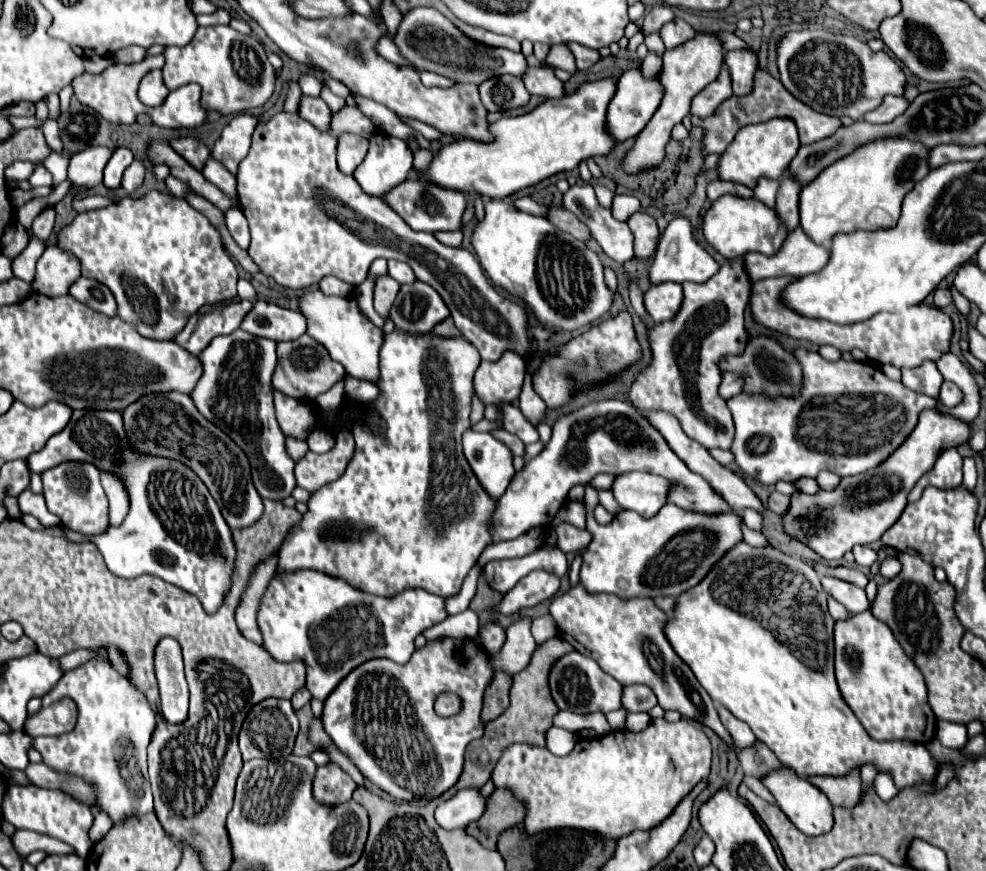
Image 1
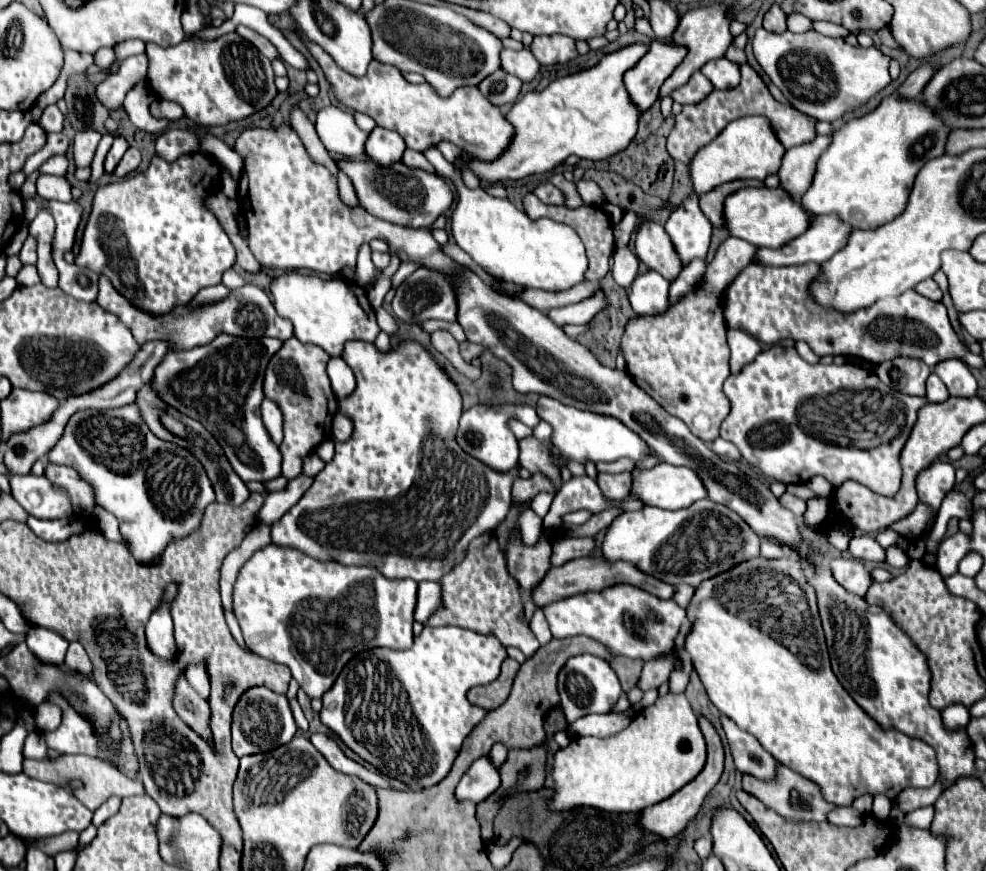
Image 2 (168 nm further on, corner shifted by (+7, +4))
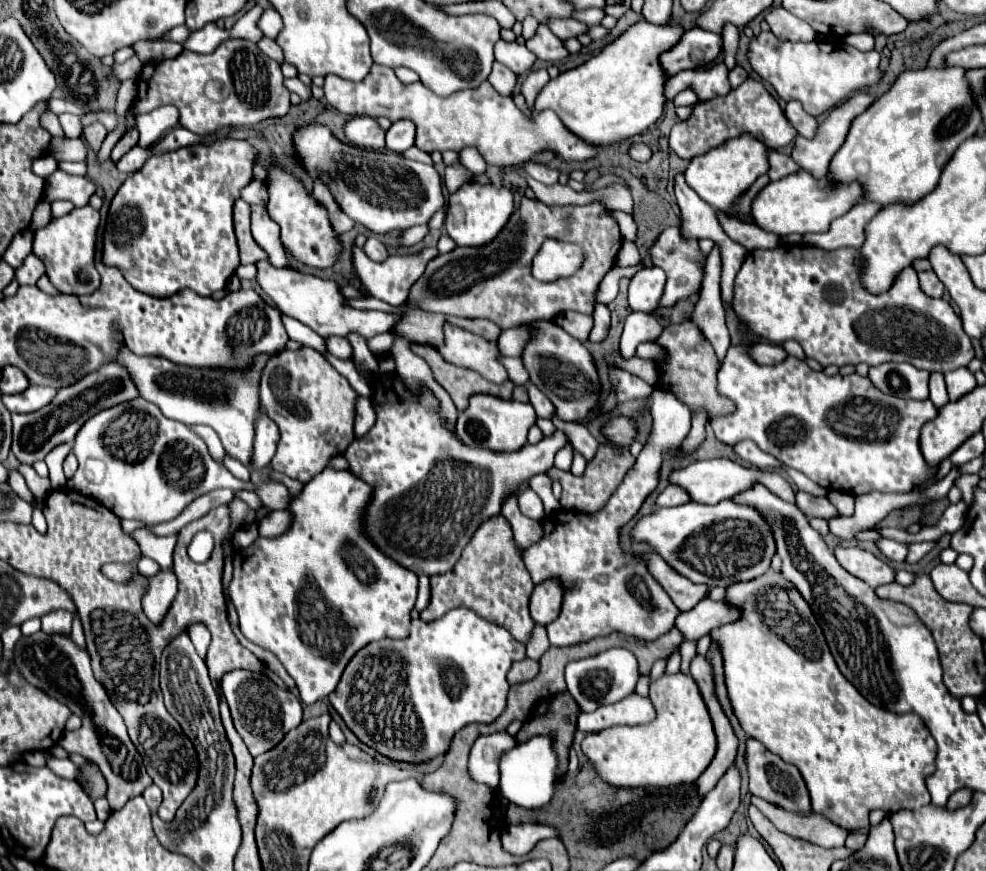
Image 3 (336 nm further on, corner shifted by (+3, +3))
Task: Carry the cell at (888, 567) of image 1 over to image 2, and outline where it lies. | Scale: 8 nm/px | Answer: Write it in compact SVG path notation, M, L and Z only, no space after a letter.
M891 545L891 547L887 549L887 563L893 565L893 567L905 567L905 565L909 563L909 555L907 555L901 547Z

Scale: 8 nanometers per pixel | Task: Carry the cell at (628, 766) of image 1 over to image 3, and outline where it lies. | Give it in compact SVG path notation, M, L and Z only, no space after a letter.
M685 674L661 676L651 684L649 698L655 706L655 720L639 726L617 726L589 734L581 750L593 764L597 776L613 788L669 788L695 782L715 756L717 740L707 708L693 678Z

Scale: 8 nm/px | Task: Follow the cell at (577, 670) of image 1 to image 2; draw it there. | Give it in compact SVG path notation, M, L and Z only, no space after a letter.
M575 655L565 663L565 667L559 673L561 707L569 723L589 713L609 713L615 707L621 693L621 683L613 667L605 659L595 655Z

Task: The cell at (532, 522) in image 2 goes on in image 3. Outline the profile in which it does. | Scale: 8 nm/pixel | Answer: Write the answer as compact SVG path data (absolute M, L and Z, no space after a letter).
M531 488L519 494L519 510L529 518L537 518L537 520L543 518L543 502Z

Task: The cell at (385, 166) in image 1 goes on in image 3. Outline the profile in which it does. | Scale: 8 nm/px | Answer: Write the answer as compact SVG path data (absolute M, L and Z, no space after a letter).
M399 120L395 122L385 136L385 144L391 152L403 154L407 148L415 144L415 126L411 120Z

